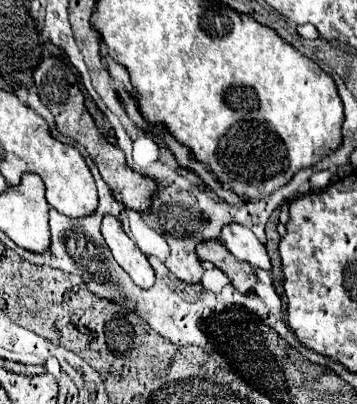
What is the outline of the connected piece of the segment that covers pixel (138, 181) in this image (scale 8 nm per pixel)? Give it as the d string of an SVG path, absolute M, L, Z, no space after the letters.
M51 56L51 58L47 58L47 60L43 60L39 64L39 68L35 70L33 78L35 78L35 86L39 90L41 102L49 108L49 112L55 118L57 132L67 136L67 138L71 138L71 140L75 140L77 144L81 144L87 150L87 154L97 164L99 174L103 176L103 180L111 188L115 200L119 204L135 210L135 212L149 212L151 210L151 200L153 200L153 196L157 192L157 182L153 178L149 178L149 176L143 176L143 174L137 174L135 170L131 170L127 166L123 150L113 146L113 144L109 144L103 138L103 134L99 134L93 118L85 110L85 98L83 98L83 94L79 90L79 82L77 82L75 72L67 64L63 64L55 56Z

